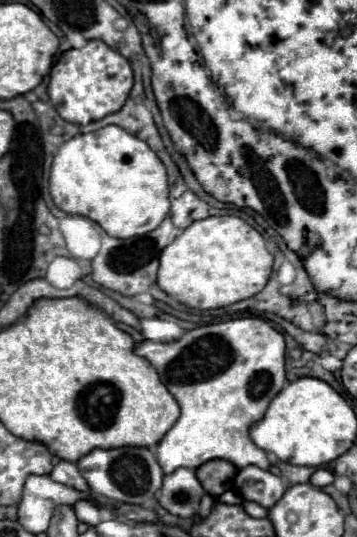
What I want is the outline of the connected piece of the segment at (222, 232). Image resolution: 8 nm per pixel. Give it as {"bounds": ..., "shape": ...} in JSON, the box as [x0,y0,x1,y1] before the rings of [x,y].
{"bounds":[158,215,272,309],"shape":[[[224,215],[224,217],[208,217],[202,221],[194,221],[180,237],[176,237],[160,255],[158,269],[158,287],[166,291],[172,299],[192,307],[192,309],[218,309],[228,307],[232,303],[254,297],[264,289],[272,273],[272,253],[266,249],[264,237],[240,217]]]}

